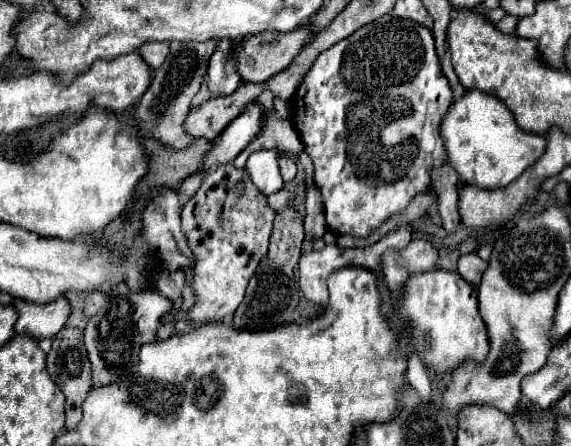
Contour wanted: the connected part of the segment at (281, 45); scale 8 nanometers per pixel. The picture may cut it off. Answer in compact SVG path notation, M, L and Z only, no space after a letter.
M299 26L293 32L281 34L281 32L261 32L255 36L249 36L243 40L243 50L239 54L239 74L245 82L265 82L271 76L283 72L285 68L289 68L289 64L293 62L293 58L299 54L299 50L309 42L313 34L313 26Z

